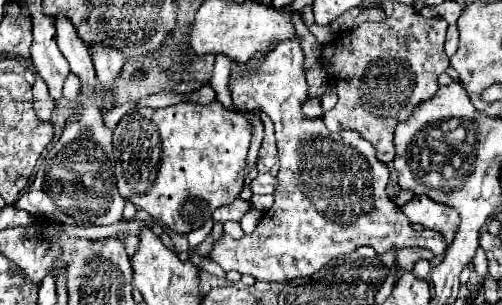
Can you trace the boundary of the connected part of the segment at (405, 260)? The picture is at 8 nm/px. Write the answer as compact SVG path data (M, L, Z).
M404 248L404 250L398 250L396 252L396 278L400 278L402 274L406 274L408 270L412 270L412 266L418 262L418 260L422 260L422 258L434 258L434 254L432 252L428 252L428 250L408 250L408 248Z

